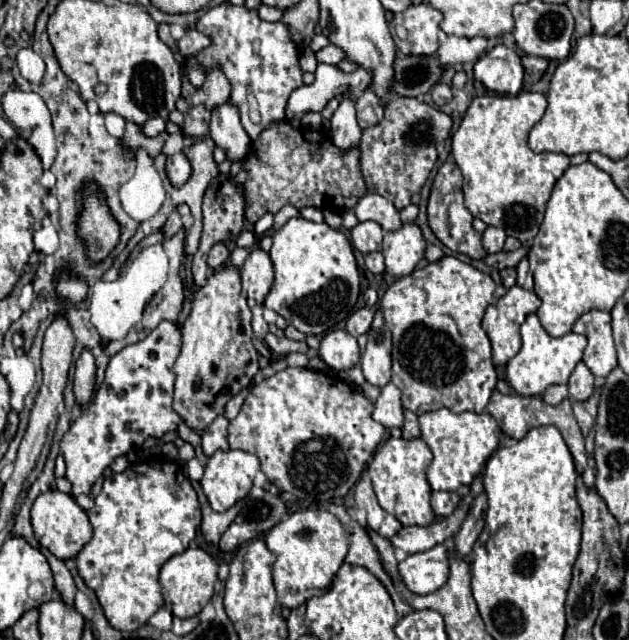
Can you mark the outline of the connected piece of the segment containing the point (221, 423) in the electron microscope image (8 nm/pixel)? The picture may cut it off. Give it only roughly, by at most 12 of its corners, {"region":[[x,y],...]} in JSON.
{"region":[[218,415],[202,433],[202,449],[210,457],[214,451],[228,451],[228,425]]}

